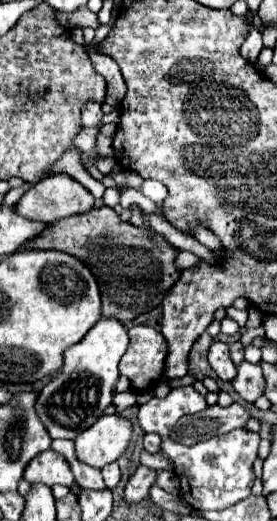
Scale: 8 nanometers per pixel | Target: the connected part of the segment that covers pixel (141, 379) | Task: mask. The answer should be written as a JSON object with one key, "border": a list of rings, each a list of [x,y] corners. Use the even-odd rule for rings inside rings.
{"border":[[[132,326],[128,334],[130,346],[120,360],[120,374],[126,374],[134,392],[152,390],[164,374],[168,342],[150,326]]]}

